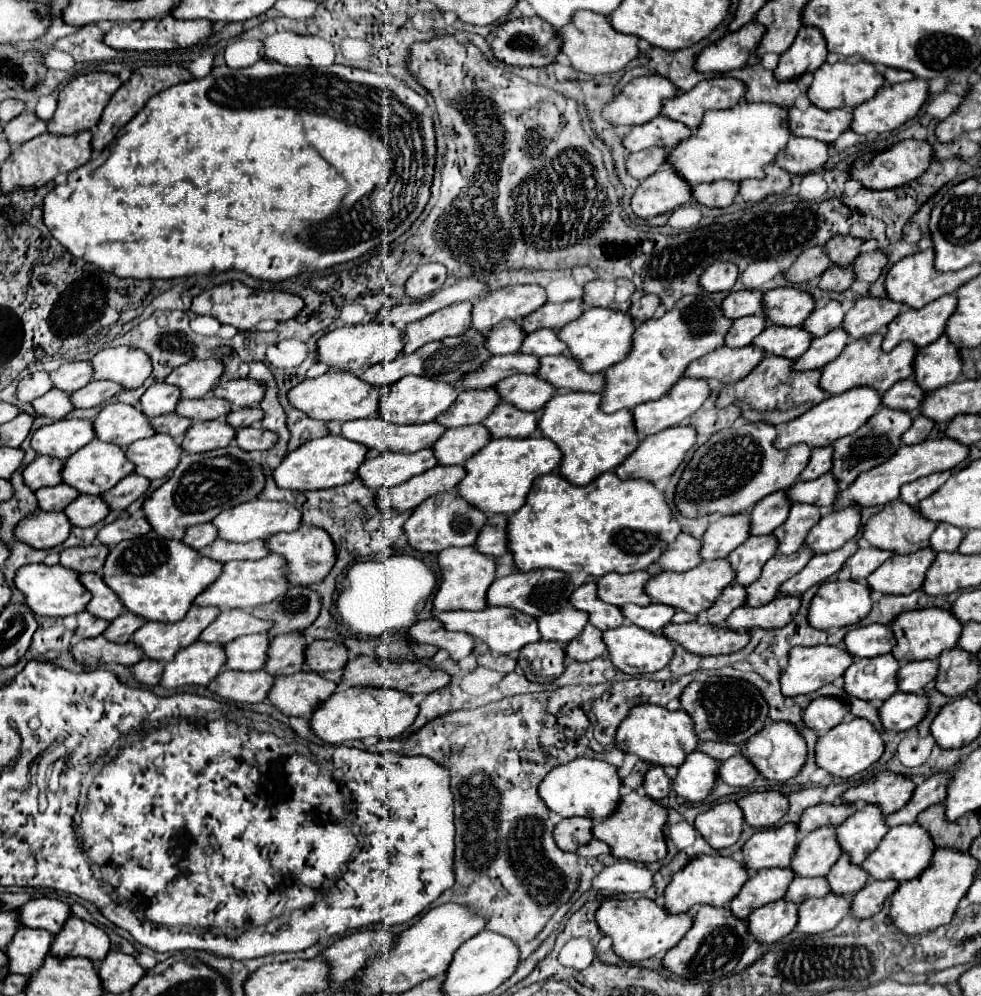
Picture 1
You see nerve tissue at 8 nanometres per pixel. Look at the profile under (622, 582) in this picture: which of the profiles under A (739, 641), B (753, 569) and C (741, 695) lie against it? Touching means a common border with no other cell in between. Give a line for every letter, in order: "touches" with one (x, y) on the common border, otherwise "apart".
A: apart
B: apart
C: apart

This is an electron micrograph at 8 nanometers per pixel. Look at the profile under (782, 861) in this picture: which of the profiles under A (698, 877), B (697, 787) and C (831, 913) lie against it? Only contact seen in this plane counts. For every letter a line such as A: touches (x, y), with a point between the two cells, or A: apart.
A: touches (744, 867)
B: apart
C: apart

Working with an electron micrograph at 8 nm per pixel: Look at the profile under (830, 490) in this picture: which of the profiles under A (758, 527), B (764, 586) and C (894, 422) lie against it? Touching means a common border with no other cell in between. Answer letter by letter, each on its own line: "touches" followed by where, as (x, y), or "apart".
A: touches (787, 498)
B: apart
C: touches (834, 478)

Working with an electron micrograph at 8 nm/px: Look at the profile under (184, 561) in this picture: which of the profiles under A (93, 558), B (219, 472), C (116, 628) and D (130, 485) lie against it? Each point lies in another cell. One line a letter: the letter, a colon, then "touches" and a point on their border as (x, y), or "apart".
A: touches (104, 560)
B: touches (162, 536)
C: touches (134, 615)
D: apart

